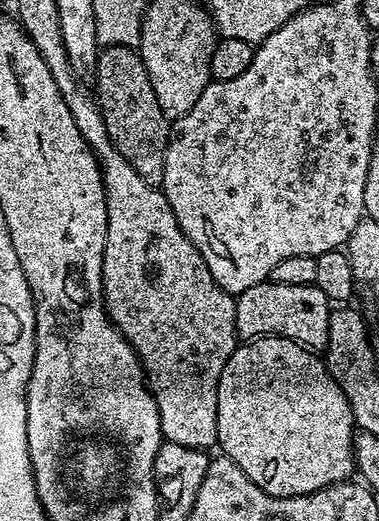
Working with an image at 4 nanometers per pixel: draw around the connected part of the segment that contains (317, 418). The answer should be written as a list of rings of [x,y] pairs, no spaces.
[[[268,335],[262,339],[252,339],[236,346],[235,352],[229,357],[229,361],[225,361],[225,369],[221,373],[221,381],[217,385],[218,446],[221,448],[222,454],[228,455],[241,469],[241,473],[245,473],[245,477],[249,477],[249,481],[253,481],[253,485],[257,485],[273,497],[312,495],[315,491],[331,487],[335,483],[350,480],[356,470],[355,436],[357,428],[353,413],[349,409],[349,401],[345,397],[345,393],[341,393],[337,381],[333,381],[333,377],[328,373],[326,362],[320,356],[318,359],[315,355],[318,354],[314,350],[304,347],[302,343],[295,343],[291,339],[282,339],[276,335]]]

